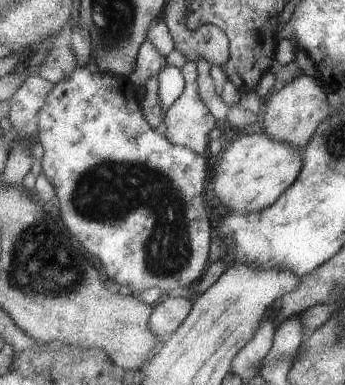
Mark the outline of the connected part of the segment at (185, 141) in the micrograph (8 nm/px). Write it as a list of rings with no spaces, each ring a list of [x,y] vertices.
[[[187,60],[181,69],[186,78],[185,92],[166,112],[164,124],[167,126],[167,130],[164,135],[173,144],[189,147],[196,153],[207,156],[207,153],[213,149],[208,140],[209,134],[211,134],[211,130],[222,127],[222,124],[219,120],[215,119],[215,116],[211,115],[211,110],[207,108],[207,104],[199,96],[199,86],[197,86],[199,68],[197,68],[197,63]]]

